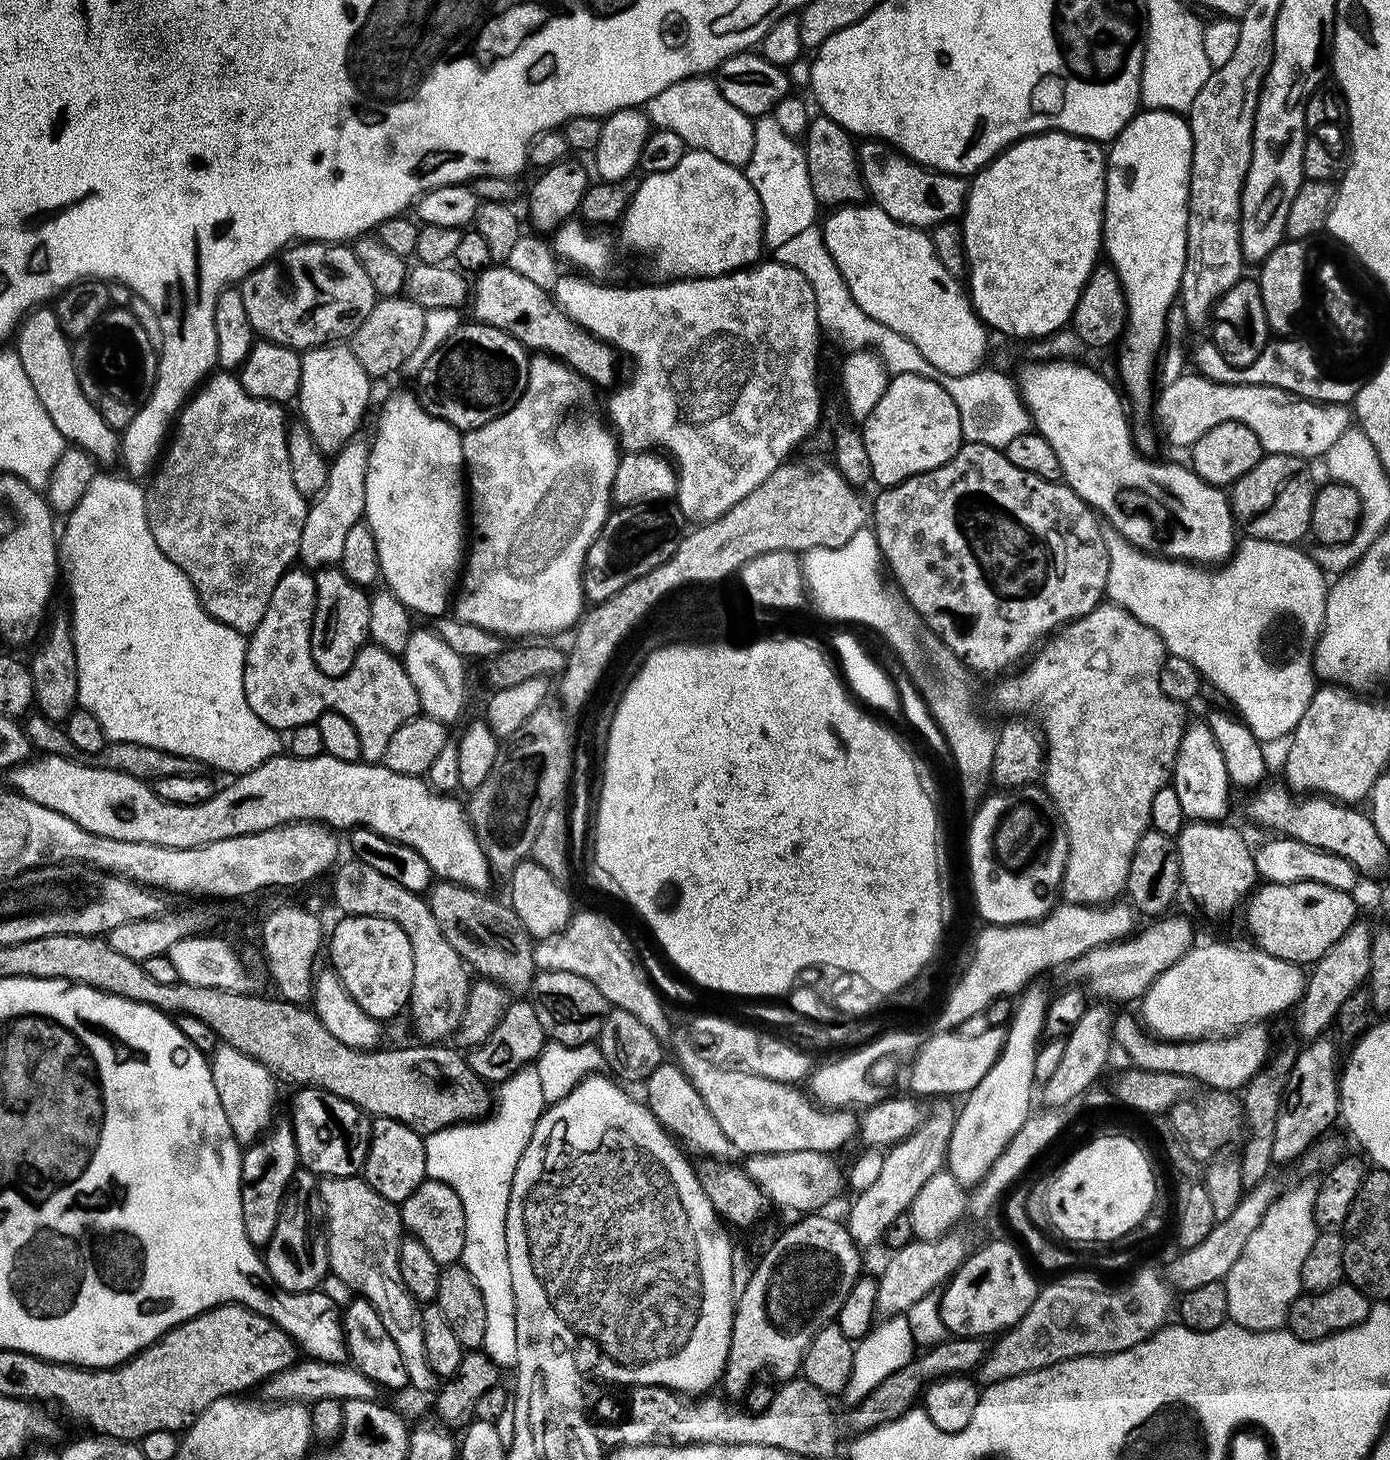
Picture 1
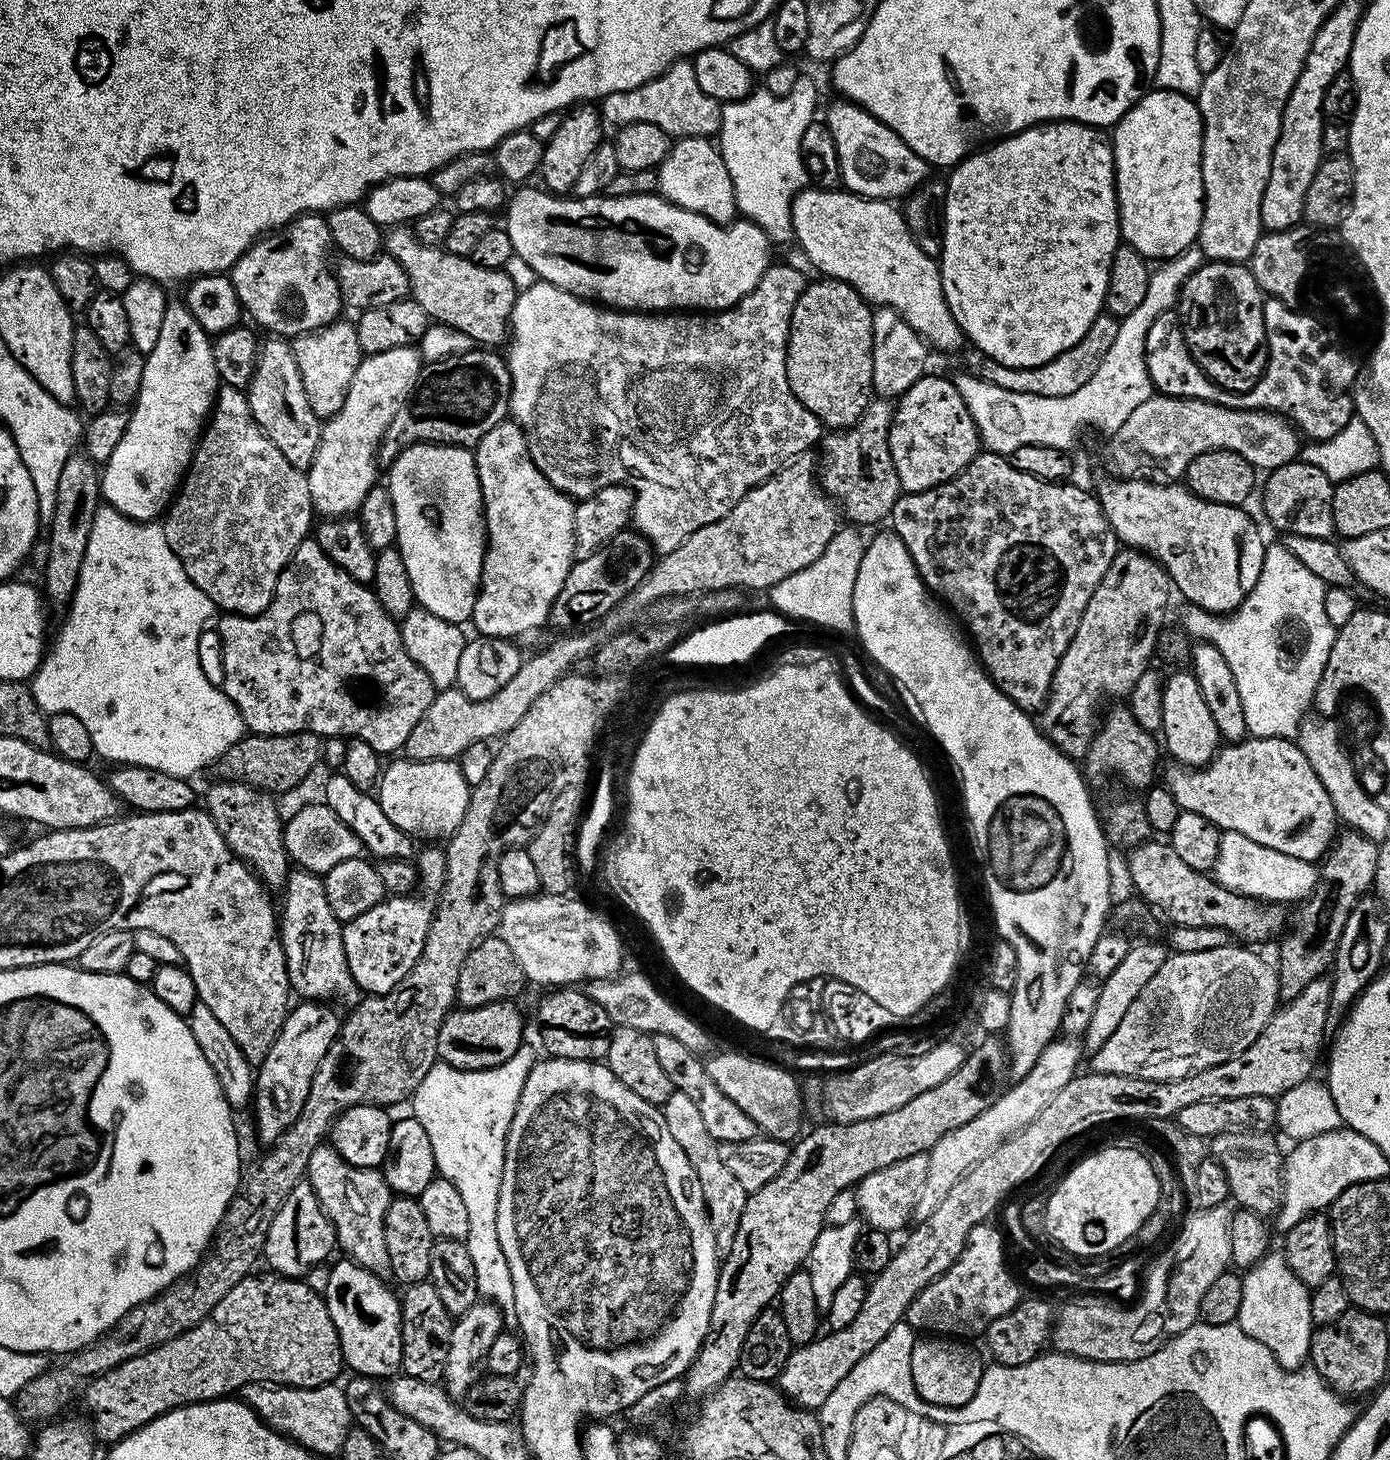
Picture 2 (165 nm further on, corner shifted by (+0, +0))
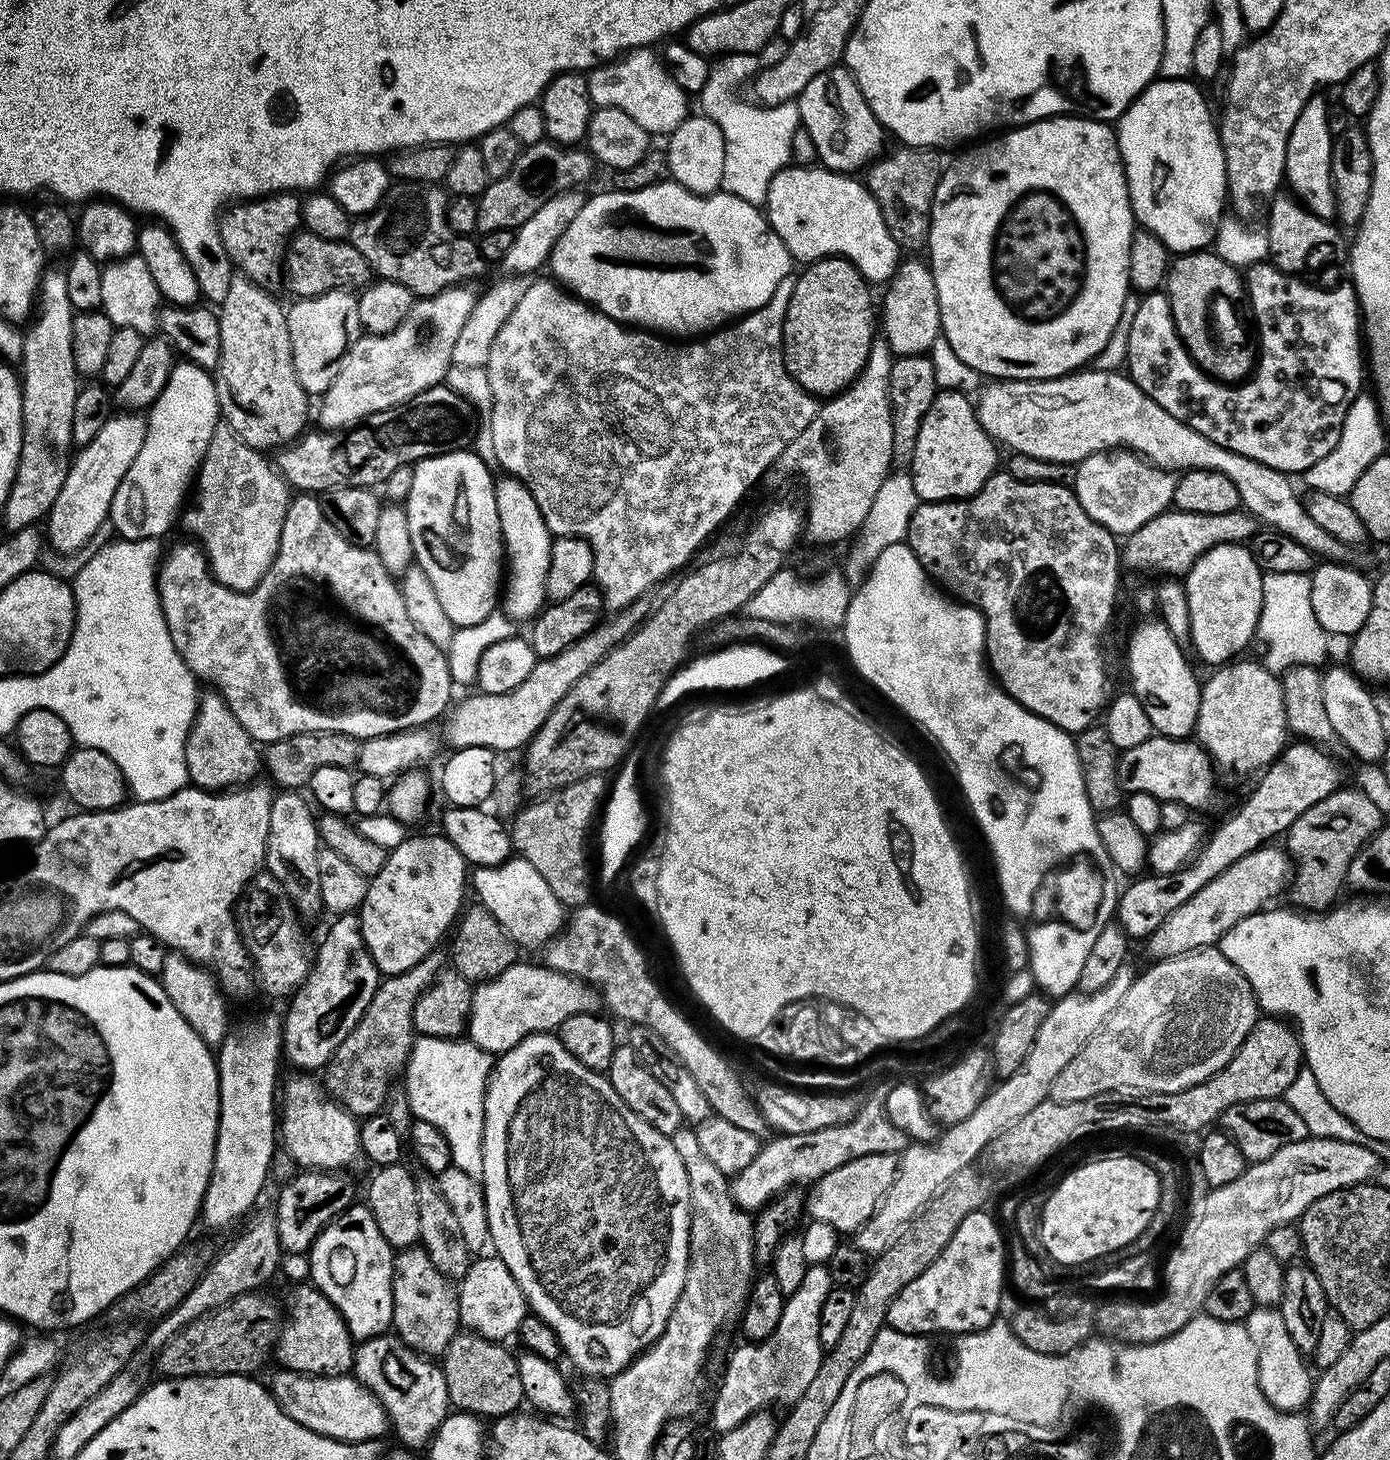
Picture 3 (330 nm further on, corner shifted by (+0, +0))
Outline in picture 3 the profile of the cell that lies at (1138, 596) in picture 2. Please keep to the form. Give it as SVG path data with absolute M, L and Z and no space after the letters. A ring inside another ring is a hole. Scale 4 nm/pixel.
M1169 510L1151 518L1140 529L1131 533L1122 544L1122 564L1125 569L1137 568L1140 572L1164 572L1165 577L1180 578L1187 574L1214 546L1244 544L1258 531L1255 516L1244 510L1230 514L1190 514Z

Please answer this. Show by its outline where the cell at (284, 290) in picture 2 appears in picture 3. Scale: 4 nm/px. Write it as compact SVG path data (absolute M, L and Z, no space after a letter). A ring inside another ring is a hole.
M273 192L255 200L233 203L221 211L220 241L233 265L259 288L276 290L282 284L286 241L295 236L300 223L301 197L296 192Z

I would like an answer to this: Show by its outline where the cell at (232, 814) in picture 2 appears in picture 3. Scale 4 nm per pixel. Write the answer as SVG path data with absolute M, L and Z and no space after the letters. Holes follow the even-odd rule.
M215 690L201 695L196 702L196 717L184 747L188 779L205 790L231 790L247 786L262 772L262 748L253 736L234 718L234 710Z

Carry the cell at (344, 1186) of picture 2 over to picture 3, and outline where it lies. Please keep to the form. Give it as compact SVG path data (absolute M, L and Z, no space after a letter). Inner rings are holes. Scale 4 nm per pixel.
M292 1074L282 1084L282 1111L278 1116L278 1136L282 1148L300 1170L340 1172L362 1160L360 1124L324 1090L323 1083L312 1074Z

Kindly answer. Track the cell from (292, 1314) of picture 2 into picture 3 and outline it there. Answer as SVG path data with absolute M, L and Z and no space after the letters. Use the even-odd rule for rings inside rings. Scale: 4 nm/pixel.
M311 1283L300 1284L288 1296L292 1317L283 1321L276 1340L274 1360L281 1369L305 1372L308 1376L342 1376L353 1371L354 1341L342 1314Z

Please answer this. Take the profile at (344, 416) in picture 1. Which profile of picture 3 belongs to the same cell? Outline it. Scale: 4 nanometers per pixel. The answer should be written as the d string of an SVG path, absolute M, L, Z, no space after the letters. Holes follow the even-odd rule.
M337 290L300 298L295 303L287 309L294 370L305 392L323 394L338 374L340 359L350 350L353 339L361 335L358 302L351 291Z

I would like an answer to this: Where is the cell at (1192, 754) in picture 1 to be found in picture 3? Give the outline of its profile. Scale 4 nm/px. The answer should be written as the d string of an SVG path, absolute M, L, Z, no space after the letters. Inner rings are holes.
M1140 622L1132 632L1132 637L1128 640L1128 676L1132 679L1130 691L1142 702L1142 707L1146 709L1146 714L1150 717L1153 733L1161 736L1169 736L1175 740L1182 740L1191 737L1196 730L1198 722L1198 706L1200 705L1201 681L1196 681L1196 676L1192 673L1192 668L1188 665L1188 660L1184 657L1185 649L1170 634L1170 630L1163 622L1148 624L1152 622Z

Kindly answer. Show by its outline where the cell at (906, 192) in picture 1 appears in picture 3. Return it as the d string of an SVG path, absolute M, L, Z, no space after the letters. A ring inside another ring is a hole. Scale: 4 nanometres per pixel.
M837 66L822 70L822 74L802 90L798 103L801 125L814 141L817 161L828 171L856 174L859 168L860 171L867 169L885 151L886 129L878 122L874 110L870 110L862 90L858 90L856 80L847 68Z

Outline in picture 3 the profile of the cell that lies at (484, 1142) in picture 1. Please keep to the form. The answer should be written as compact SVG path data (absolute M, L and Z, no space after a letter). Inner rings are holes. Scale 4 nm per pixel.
M417 1035L416 1041L412 1044L408 1067L402 1073L405 1088L403 1091L408 1097L408 1105L413 1117L422 1122L430 1122L430 1126L438 1126L438 1130L442 1130L442 1138L446 1138L446 1146L450 1146L452 1167L470 1174L470 1178L475 1180L480 1180L482 1177L484 1099L493 1067L493 1053L482 1050L477 1044L465 1042L460 1038L443 1040L433 1036Z

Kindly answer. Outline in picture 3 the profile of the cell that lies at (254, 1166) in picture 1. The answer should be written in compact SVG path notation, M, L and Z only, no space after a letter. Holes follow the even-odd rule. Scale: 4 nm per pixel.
M349 914L338 916L331 921L328 933L324 936L320 948L315 949L314 963L308 969L308 976L304 983L300 985L290 1000L292 1005L288 1008L288 1013L283 1013L282 1023L284 1025L284 1047L282 1056L285 1061L293 1064L293 1069L303 1070L305 1073L312 1074L317 1070L323 1069L334 1050L346 1042L346 1034L354 1030L354 1026L362 1018L366 1006L370 1006L370 998L374 998L374 990L378 990L382 973L374 966L374 958L366 950L366 942L362 938L360 929L359 915Z

